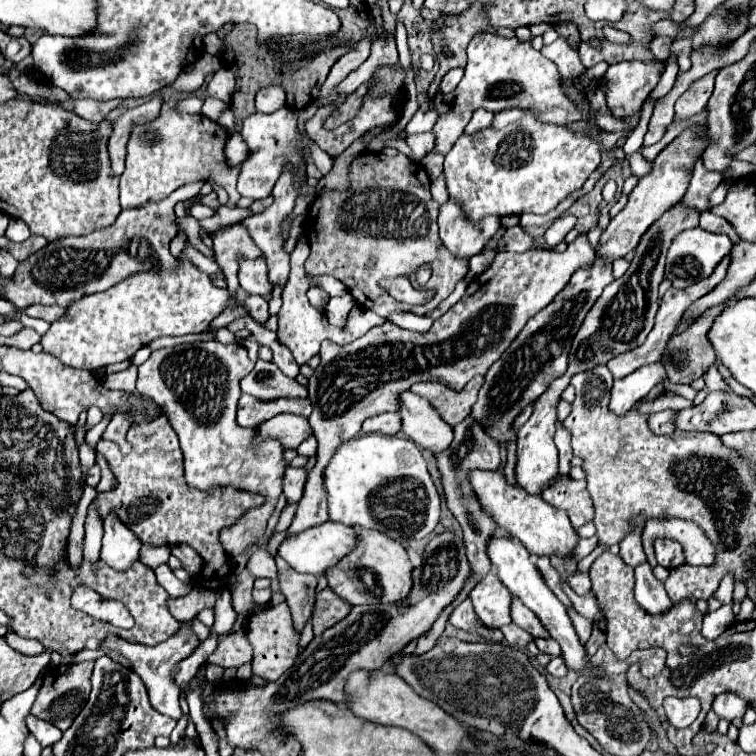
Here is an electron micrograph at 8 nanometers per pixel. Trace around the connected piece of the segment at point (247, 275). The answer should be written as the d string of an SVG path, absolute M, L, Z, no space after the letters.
M265 257L247 259L247 261L241 263L239 283L251 295L261 295L261 297L269 295L273 291L273 285L267 279L267 261L265 261Z

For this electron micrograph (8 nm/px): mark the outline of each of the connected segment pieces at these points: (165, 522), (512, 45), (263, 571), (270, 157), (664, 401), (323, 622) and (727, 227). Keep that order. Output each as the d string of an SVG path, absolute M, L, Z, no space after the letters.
M165 415L153 423L133 425L127 431L127 443L131 445L131 453L127 455L121 453L115 441L101 439L97 443L97 453L107 459L115 477L115 487L107 493L97 493L93 499L99 517L105 519L109 513L115 513L115 517L119 517L119 521L125 523L143 545L191 545L205 561L205 569L197 581L207 589L219 589L227 571L231 571L231 561L219 543L221 527L233 525L247 509L265 503L265 497L235 489L221 489L203 495L189 487L183 477L183 453Z
M477 33L469 43L469 61L465 67L465 75L451 93L451 99L447 97L443 101L447 105L447 111L441 113L437 123L433 125L435 135L433 151L445 155L453 147L453 143L461 137L465 125L469 123L473 111L477 109L499 113L511 107L525 107L533 111L537 119L543 119L543 123L567 125L581 121L585 115L581 115L581 111L565 97L559 81L561 75L557 73L557 67L539 51L535 51L529 41L521 43L517 41L517 37L503 39L491 33Z
M261 547L247 563L247 571L257 579L257 577L269 577L271 579L271 588L273 595L271 604L277 605L281 601L285 601L285 597L281 595L279 587L277 587L277 575L275 575L275 557L267 553L265 547Z
M227 105L227 109L219 115L217 123L227 131L227 133L235 133L239 131L239 135L243 137L243 141L249 147L249 155L247 155L247 169L241 169L239 173L239 183L237 183L237 191L243 197L251 197L251 199L263 199L271 195L271 189L275 185L275 181L281 175L283 163L293 155L293 139L299 139L301 147L305 149L305 141L297 131L297 109L289 109L289 107L281 107L275 113L253 113L249 117L243 119L243 123L237 123L235 113L231 109L231 105Z
M665 391L665 393L663 393L661 397L657 397L655 401L639 405L639 413L643 413L643 415L653 415L653 413L659 413L659 411L663 411L663 409L687 409L687 407L693 407L693 403L687 401L685 397L677 397L675 393Z
M329 587L323 589L317 595L317 607L315 607L315 615L313 615L315 635L321 635L325 629L339 623L349 611L351 611L351 605L347 601L339 599Z
M711 211L701 213L701 223L699 223L699 227L705 229L705 231L711 231L711 233L725 233L725 235L729 235L729 239L731 239L733 243L739 241L739 235L737 235L737 231L731 227L731 223L727 223L723 217L713 215Z

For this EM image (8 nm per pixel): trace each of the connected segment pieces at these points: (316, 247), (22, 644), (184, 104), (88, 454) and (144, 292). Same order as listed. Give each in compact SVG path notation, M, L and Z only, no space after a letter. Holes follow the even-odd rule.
M371 151L361 153L353 159L349 167L349 187L345 191L323 193L323 213L313 217L313 235L309 235L311 255L305 261L307 275L323 275L323 273L333 275L349 289L349 293L355 297L359 305L373 309L381 317L387 317L389 313L397 309L411 311L415 315L427 315L443 299L449 297L449 293L455 289L455 285L465 277L469 269L467 259L455 259L443 247L437 233L437 213L439 213L439 205L431 199L431 193L429 193L429 175L421 165L409 161L403 153L397 153L395 157L387 157L387 155L371 153ZM421 263L429 263L433 269L429 283L421 287L425 291L435 291L435 295L427 303L413 307L413 305L395 301L385 289L379 287L379 281L385 277L399 277L399 275L413 277L413 271Z
M7 633L5 639L7 639L7 643L9 643L15 651L19 651L19 653L23 653L23 655L39 655L39 653L45 651L45 647L43 647L39 641L35 641L35 639L23 639L23 637L19 637L17 633Z
M192 96L186 99L179 100L179 103L177 105L177 111L178 112L186 112L190 114L200 114L201 108L203 105L203 101L197 96Z
M83 443L83 445L79 447L79 459L81 459L81 471L83 471L81 483L83 483L85 477L87 477L87 471L95 465L95 451Z
M179 255L179 261L181 265L173 271L139 273L103 293L85 295L75 301L67 315L55 321L41 337L43 351L69 367L97 371L105 365L131 359L137 349L157 337L203 333L209 321L227 307L227 289L215 287L209 275L193 267L185 255Z

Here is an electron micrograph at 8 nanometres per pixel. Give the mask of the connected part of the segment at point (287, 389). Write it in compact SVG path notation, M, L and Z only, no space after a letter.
M257 359L255 369L241 381L241 389L257 399L305 399L307 387L287 377L275 363Z

